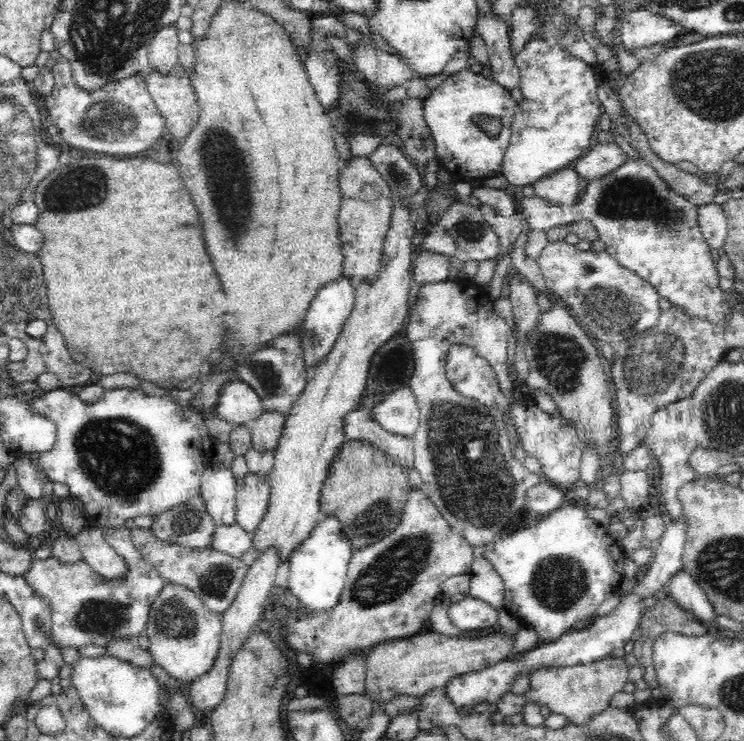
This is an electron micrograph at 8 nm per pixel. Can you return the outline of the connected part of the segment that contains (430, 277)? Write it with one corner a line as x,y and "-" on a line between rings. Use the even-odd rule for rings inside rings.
424,251
417,253
417,258
413,259
414,268
410,277
421,286
426,283
442,282
448,279
450,274
450,258

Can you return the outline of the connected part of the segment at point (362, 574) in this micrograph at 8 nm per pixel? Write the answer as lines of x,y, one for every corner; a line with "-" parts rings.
414,488
409,493
399,525
378,543
355,550
352,554
338,604
327,612
315,612
306,608
292,611
284,616
278,632
282,634
283,641
287,642
290,650
312,654
316,664
326,666
338,662
348,651
364,651
367,654
378,642
408,638
423,632
427,630
436,598
443,592
442,583
471,570
474,562
473,547
463,535
452,530
450,523
439,513
428,496
419,488

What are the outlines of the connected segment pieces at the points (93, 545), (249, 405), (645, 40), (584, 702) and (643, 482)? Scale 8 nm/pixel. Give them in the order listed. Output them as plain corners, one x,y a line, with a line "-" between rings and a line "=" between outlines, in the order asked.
91,526
83,528
77,535
83,562
104,580
123,580
130,572
127,560
116,554
115,548
103,537
102,529
=
232,380
220,389
214,416
236,426
258,419
264,411
260,397
248,383
=
637,7
627,8
621,18
620,38
622,46
630,52
646,46
666,43
676,44
678,36
684,34
684,26
651,11
=
615,653
612,658
606,656
588,664
538,668
528,672
530,688
525,696
529,701
548,707
551,713
566,716
569,724
586,724
594,714
609,708
613,694
623,691
629,681
629,667
622,653
=
623,471
621,476
622,500
626,503
625,511
637,515
641,506
647,503
650,484
650,478
646,471

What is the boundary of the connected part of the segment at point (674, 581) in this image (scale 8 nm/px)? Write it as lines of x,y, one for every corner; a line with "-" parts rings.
683,569
669,580
666,595
679,603
680,607
690,611
692,616
708,625
718,616
697,580

